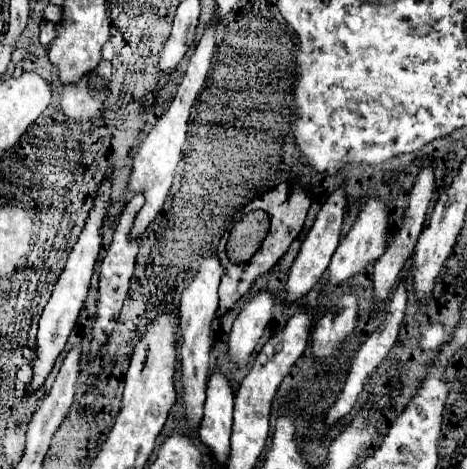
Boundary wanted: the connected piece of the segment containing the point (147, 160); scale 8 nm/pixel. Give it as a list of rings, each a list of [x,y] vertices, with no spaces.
[[[218,13],[212,15],[210,19],[210,25],[204,29],[204,35],[194,51],[194,55],[190,57],[190,63],[188,63],[188,69],[186,69],[186,75],[178,87],[178,93],[176,97],[172,99],[170,107],[166,109],[166,113],[158,119],[158,123],[154,125],[154,129],[148,133],[148,137],[142,141],[140,145],[140,151],[136,153],[134,157],[134,167],[132,167],[132,177],[130,177],[130,183],[128,183],[128,191],[126,191],[126,197],[124,201],[130,201],[130,197],[134,193],[144,193],[146,197],[146,203],[144,207],[140,209],[140,213],[136,215],[136,221],[134,221],[134,229],[132,229],[132,237],[138,237],[138,235],[144,235],[146,227],[152,223],[152,219],[160,213],[164,201],[166,201],[166,195],[170,191],[170,185],[172,185],[172,177],[174,177],[174,171],[176,171],[176,165],[182,157],[182,145],[186,141],[186,125],[188,125],[188,117],[190,117],[190,107],[194,105],[194,99],[198,95],[198,91],[202,89],[204,85],[204,79],[206,79],[206,73],[208,73],[208,67],[210,67],[210,61],[212,61],[212,55],[214,55],[214,49],[216,49],[216,27],[220,25],[220,17]]]

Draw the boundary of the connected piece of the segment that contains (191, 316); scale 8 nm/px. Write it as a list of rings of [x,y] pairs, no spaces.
[[[212,253],[206,257],[196,271],[192,283],[182,291],[180,299],[180,329],[182,329],[182,347],[180,347],[180,371],[182,371],[182,385],[184,385],[184,417],[190,427],[200,425],[202,419],[202,405],[206,399],[206,379],[208,379],[208,365],[210,365],[210,325],[216,317],[220,299],[218,299],[218,285],[226,267],[222,265],[220,257]]]

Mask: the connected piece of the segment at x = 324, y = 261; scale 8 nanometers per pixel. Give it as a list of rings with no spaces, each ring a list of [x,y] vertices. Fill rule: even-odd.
[[[338,187],[328,199],[324,199],[318,217],[316,217],[312,229],[308,231],[298,257],[294,259],[294,265],[290,269],[288,283],[286,283],[286,299],[288,301],[296,301],[296,299],[304,297],[316,285],[316,281],[320,279],[320,275],[326,271],[326,267],[330,263],[330,257],[336,251],[338,241],[340,241],[340,229],[342,229],[344,209],[346,209],[346,191],[344,191],[344,187]]]

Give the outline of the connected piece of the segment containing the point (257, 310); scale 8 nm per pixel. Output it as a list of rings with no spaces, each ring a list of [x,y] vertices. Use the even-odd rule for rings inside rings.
[[[270,289],[258,291],[240,311],[234,327],[228,335],[228,351],[238,367],[248,363],[254,347],[258,345],[264,329],[272,321],[272,309],[276,305],[276,295]]]

